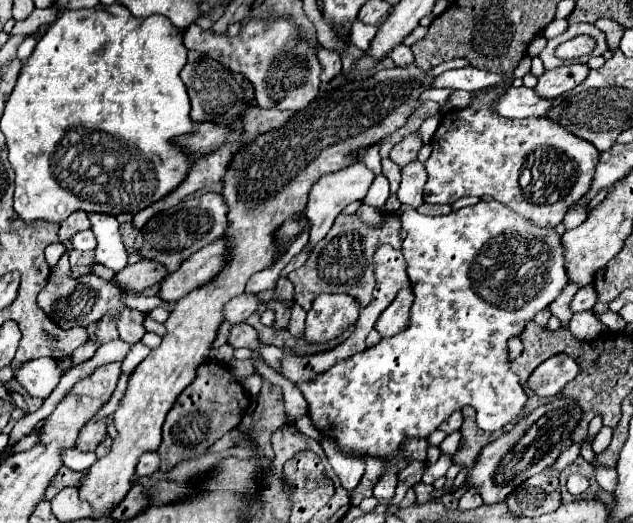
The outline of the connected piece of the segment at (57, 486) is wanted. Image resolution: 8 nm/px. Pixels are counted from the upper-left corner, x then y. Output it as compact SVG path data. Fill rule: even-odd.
M62 466L62 468L58 470L56 478L50 482L50 486L48 486L48 490L46 490L46 498L52 500L62 488L66 488L66 486L78 486L82 480L84 480L84 472L72 472L70 468Z

